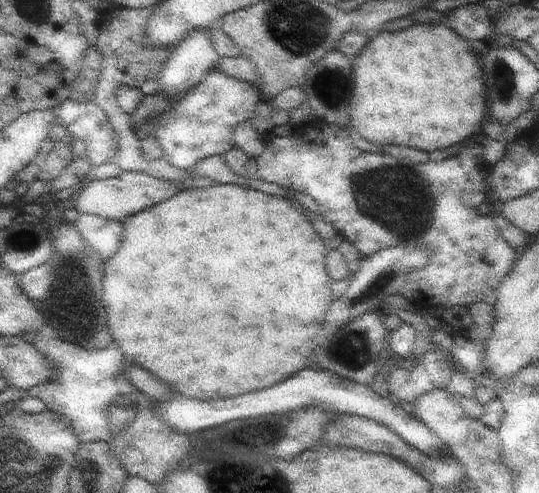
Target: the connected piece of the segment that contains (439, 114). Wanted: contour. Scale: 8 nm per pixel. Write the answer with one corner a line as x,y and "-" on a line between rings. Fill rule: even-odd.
419,22
394,32
386,32
383,30
377,35
373,35
371,41
366,45
366,48
353,60
353,65
355,87
352,89
348,109
350,113
350,123
354,125
354,128
360,133
361,137
374,143
374,145
384,148
385,146
395,144
431,153
431,151
435,151
436,149
447,149
447,147
451,147
451,145
463,143
463,141
467,141
467,139
471,140
473,139
473,135
476,136
482,133
483,122
488,116
488,101
483,68
479,67
479,63
477,63
477,59
475,59
475,53
473,53
473,49
469,47
467,40
463,39
452,29
449,29
445,24

